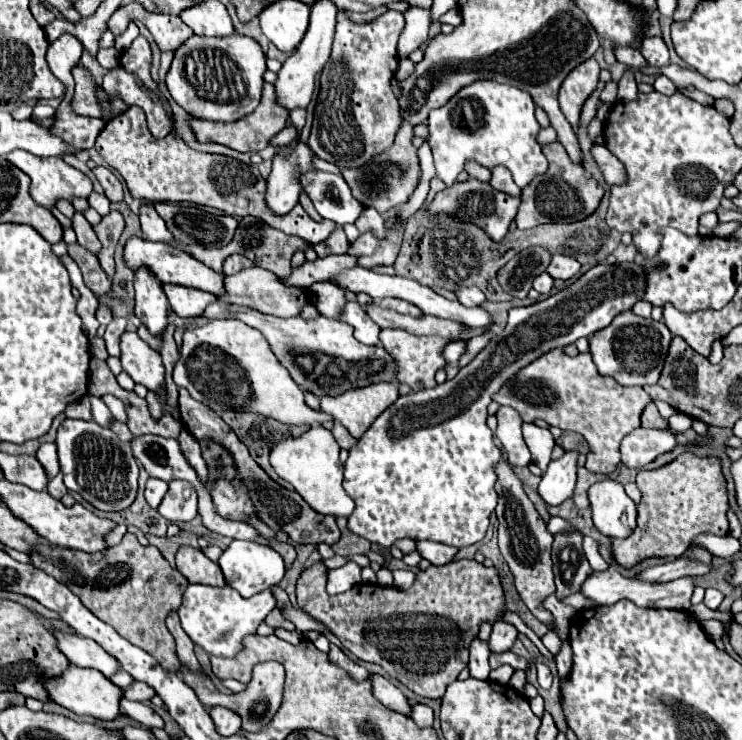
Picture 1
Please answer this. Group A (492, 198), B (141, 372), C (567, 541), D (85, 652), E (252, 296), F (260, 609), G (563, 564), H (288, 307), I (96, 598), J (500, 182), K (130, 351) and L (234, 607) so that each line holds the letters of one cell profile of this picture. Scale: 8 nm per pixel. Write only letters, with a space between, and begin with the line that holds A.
A
B K
C G
D
E H
F L
I
J

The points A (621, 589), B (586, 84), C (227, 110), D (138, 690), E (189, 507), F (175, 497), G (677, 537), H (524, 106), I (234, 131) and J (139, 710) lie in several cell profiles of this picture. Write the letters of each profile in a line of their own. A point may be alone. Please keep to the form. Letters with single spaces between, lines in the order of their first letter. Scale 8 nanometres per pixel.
A
B
C
D
E F
G
H
I
J

